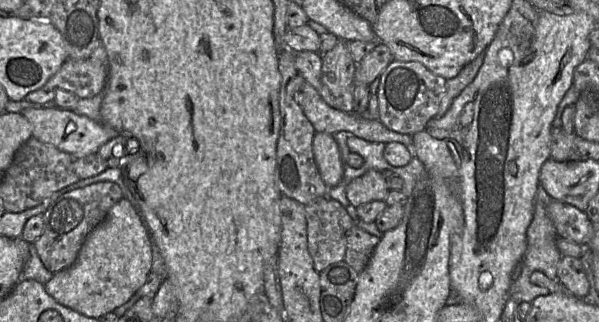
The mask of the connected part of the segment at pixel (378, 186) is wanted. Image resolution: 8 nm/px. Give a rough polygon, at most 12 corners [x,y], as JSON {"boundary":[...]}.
{"boundary":[[371,169],[346,186],[355,208],[385,201],[390,189]]}

